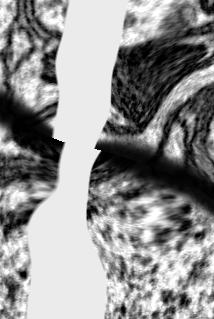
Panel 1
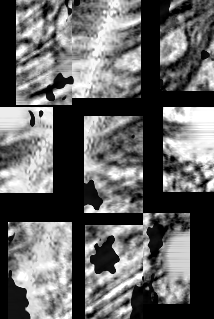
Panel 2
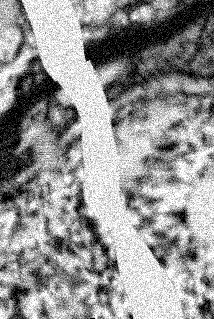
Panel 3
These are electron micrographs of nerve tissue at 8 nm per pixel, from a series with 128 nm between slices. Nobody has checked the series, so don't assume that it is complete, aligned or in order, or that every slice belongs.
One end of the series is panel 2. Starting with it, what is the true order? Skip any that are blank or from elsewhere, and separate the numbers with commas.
2, 1, 3

